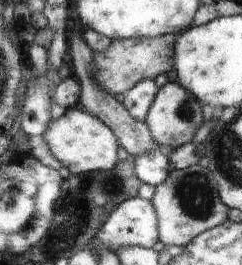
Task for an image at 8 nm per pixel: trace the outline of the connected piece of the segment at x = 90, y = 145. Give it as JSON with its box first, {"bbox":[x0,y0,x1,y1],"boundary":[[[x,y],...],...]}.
{"bbox":[43,106,118,175],"boundary":[[[79,106],[67,109],[58,120],[51,120],[43,134],[52,155],[71,175],[106,172],[118,164],[118,140],[102,120],[83,112]]]}

